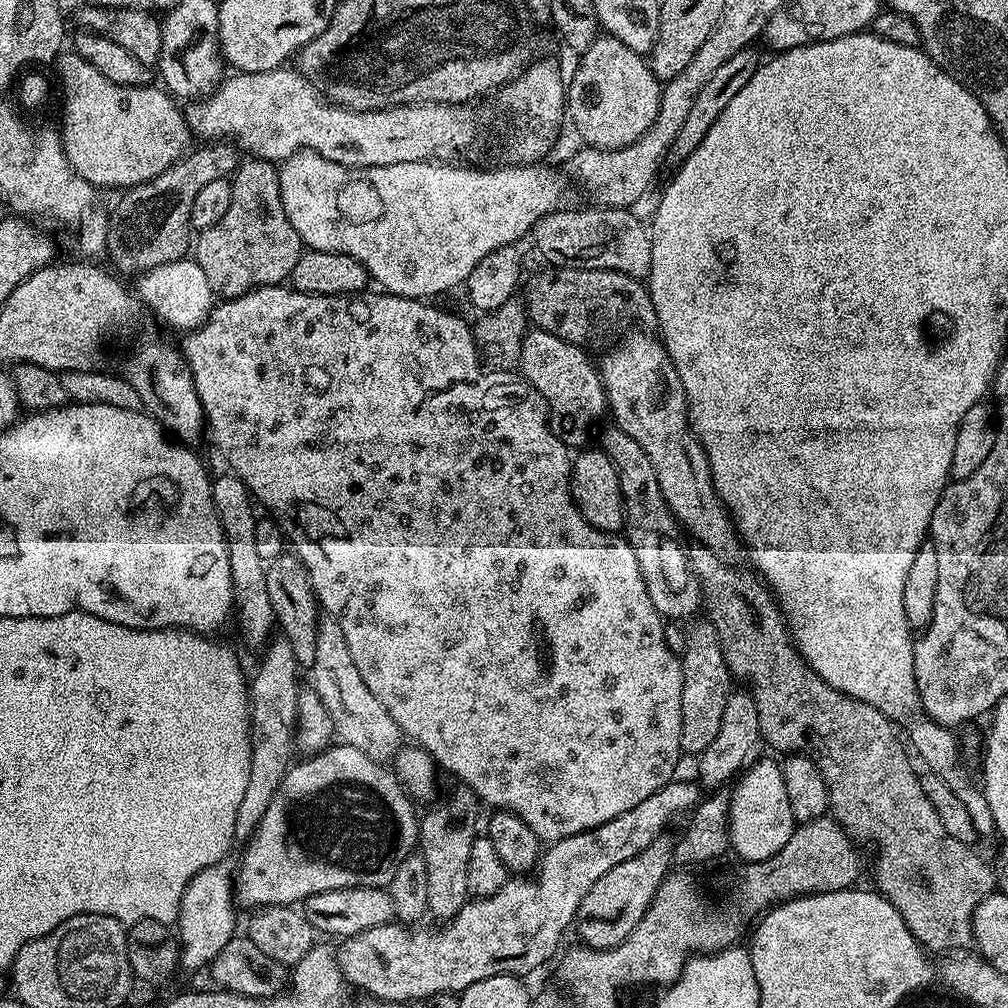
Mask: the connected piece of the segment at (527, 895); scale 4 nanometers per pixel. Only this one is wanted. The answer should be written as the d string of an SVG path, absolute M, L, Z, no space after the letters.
M681 778L673 779L671 784L662 786L662 790L658 790L654 794L650 794L650 798L646 798L646 802L638 802L638 806L634 806L634 810L626 810L626 814L618 814L618 818L610 818L610 822L602 822L602 826L592 828L588 832L582 834L574 834L570 838L562 838L555 842L549 843L543 849L542 855L534 869L534 875L531 878L509 878L500 889L489 896L481 896L479 898L469 899L468 903L462 906L462 910L458 910L458 914L447 921L443 926L435 932L432 928L420 928L424 926L408 927L401 926L396 922L389 922L382 926L374 926L370 930L362 930L362 934L354 934L347 937L343 941L344 945L339 945L336 957L340 963L340 969L344 975L345 981L349 985L352 984L356 988L361 988L361 993L377 996L383 1000L393 1000L403 1005L407 1000L417 1000L423 1002L430 996L437 996L443 992L451 992L459 994L465 992L470 986L474 986L474 982L478 982L482 978L494 978L495 976L514 976L517 978L523 977L523 972L532 972L535 968L540 968L552 956L552 951L560 944L560 935L564 931L573 927L576 911L580 905L581 898L586 894L586 890L590 890L590 886L594 886L594 882L598 882L598 878L602 878L602 874L607 874L608 871L614 870L614 866L619 866L620 863L626 862L629 858L634 858L634 854L639 854L640 851L646 850L646 846L650 846L650 842L654 842L654 838L665 835L669 831L668 824L672 824L676 819L687 817L692 809L700 803L702 799L702 789L699 783L688 780L680 780Z

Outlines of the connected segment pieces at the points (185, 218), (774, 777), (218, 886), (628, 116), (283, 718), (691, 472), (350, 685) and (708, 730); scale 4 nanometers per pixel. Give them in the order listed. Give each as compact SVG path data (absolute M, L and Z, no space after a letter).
M212 142L204 147L208 148L200 148L197 152L195 150L189 151L177 164L170 165L166 171L158 174L158 178L127 189L121 195L124 197L117 202L116 209L111 209L108 218L106 256L109 256L121 268L121 270L119 269L121 273L133 272L133 274L139 274L146 272L154 266L162 266L166 262L179 260L187 253L184 252L187 248L189 251L190 236L188 240L188 232L193 231L192 207L198 190L202 190L202 186L206 186L206 182L231 177L238 167L238 159L236 160L238 152L231 143Z
M759 760L753 761L741 773L729 797L729 845L745 863L756 863L773 857L786 846L798 826L788 801L781 765L772 760Z
M221 862L204 868L188 883L182 894L180 916L175 923L178 929L181 969L207 969L218 956L218 950L222 950L222 946L226 946L226 942L230 942L237 935L238 905L234 899L234 872L226 865L227 863Z
M600 34L589 48L579 53L578 60L580 65L566 84L566 116L584 139L583 143L589 148L625 148L630 146L630 142L642 138L658 114L662 95L661 81L656 79L647 59L641 53L630 50L630 46L622 46L618 38Z
M276 638L263 649L264 657L260 660L260 669L256 677L251 677L248 689L248 722L252 737L250 750L250 782L246 782L246 794L242 798L242 806L238 806L235 839L247 841L255 832L258 822L262 822L262 814L266 814L266 806L274 798L284 775L288 773L294 757L294 741L296 738L296 715L298 714L298 698L301 685L296 685L298 665L294 658L294 650L290 650L290 642Z
M636 330L629 336L624 336L612 349L609 347L601 360L598 360L600 380L604 383L604 399L607 411L612 412L615 427L626 430L654 465L654 474L658 474L658 486L662 490L662 498L666 498L668 509L676 517L676 523L685 533L693 536L695 543L701 548L708 548L719 560L732 566L736 559L742 556L742 541L736 525L728 514L728 509L720 500L710 474L708 459L700 439L692 433L688 423L688 403L682 390L682 382L678 378L678 370L674 370L672 360L663 343L655 335L647 336L647 331Z
M331 618L321 619L318 626L318 646L314 649L314 662L310 669L312 675L311 691L322 698L326 710L332 719L335 735L343 743L354 746L354 750L362 750L372 760L388 762L396 756L402 747L402 733L398 722L386 714L386 706L370 694L370 686L362 682L362 674L358 674L358 666L354 666L354 658L350 658L350 650L346 647L346 637L338 622Z
M696 618L687 625L688 633L684 636L684 656L679 657L682 670L682 734L680 735L681 753L699 754L718 738L718 726L722 726L722 710L726 710L726 702L734 691L734 677L726 666L726 658L722 654L722 646L714 626L706 618Z

